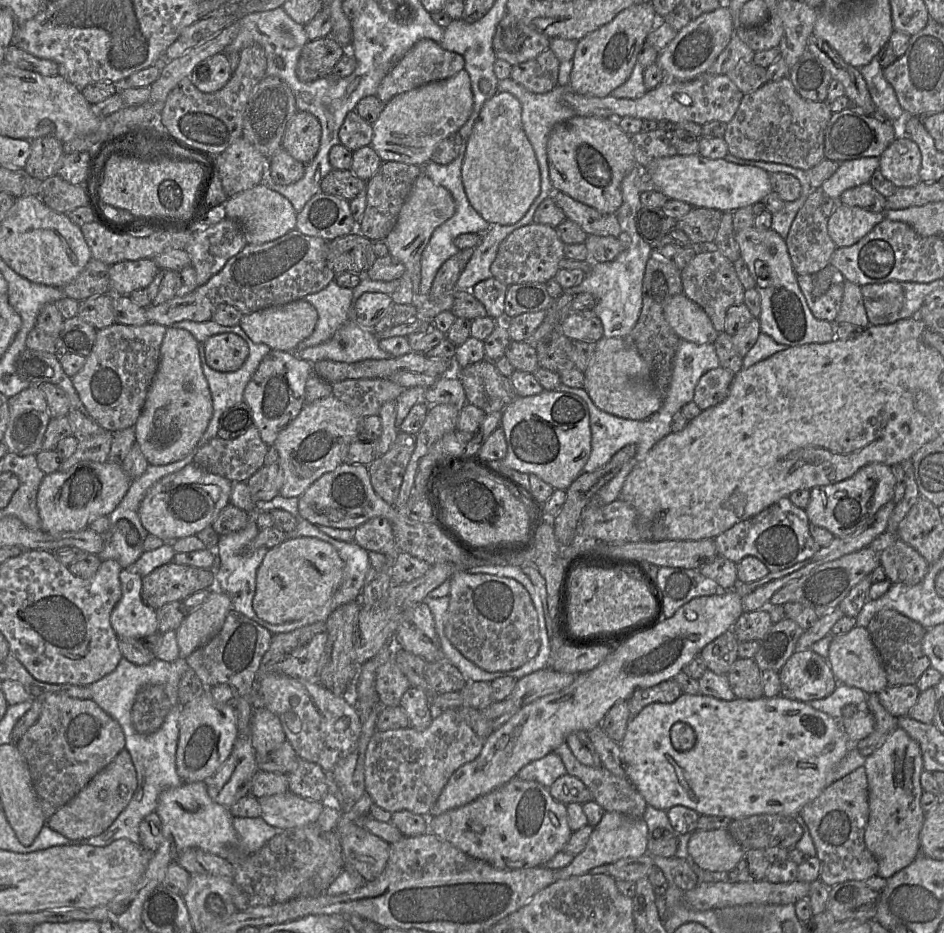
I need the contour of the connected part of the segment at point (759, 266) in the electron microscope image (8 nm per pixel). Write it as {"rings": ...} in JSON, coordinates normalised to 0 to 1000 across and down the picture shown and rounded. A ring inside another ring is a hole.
{"rings":[[[799,243],[779,249],[779,256],[784,267],[784,274],[792,285],[800,301],[800,310],[806,319],[804,339],[806,356],[819,362],[823,368],[839,372],[885,364],[885,348],[865,342],[855,326],[846,308],[845,295],[840,288],[832,256],[817,244],[802,247]]]}

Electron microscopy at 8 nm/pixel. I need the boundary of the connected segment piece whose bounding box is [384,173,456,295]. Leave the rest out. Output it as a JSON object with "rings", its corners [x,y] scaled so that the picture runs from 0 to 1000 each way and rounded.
{"rings":[[[446,185],[436,198],[417,244],[407,256],[412,273],[427,282],[430,292],[434,294],[438,316],[442,315],[445,305],[446,273],[460,247],[478,234],[482,225],[483,220],[478,207],[472,202],[460,197],[453,189]]]}

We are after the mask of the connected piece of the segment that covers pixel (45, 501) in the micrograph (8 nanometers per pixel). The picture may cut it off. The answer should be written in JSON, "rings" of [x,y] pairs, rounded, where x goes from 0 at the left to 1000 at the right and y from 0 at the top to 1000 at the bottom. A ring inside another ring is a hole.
{"rings":[[[87,494],[70,505],[49,508],[39,529],[43,568],[52,573],[91,567],[96,558],[114,553],[129,537],[140,514],[126,497]]]}

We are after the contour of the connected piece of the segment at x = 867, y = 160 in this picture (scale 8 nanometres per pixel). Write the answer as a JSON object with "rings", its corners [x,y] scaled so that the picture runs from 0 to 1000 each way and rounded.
{"rings":[[[912,168],[895,171],[869,203],[874,209],[889,217],[894,205],[921,196],[927,182],[931,181],[931,168]]]}

